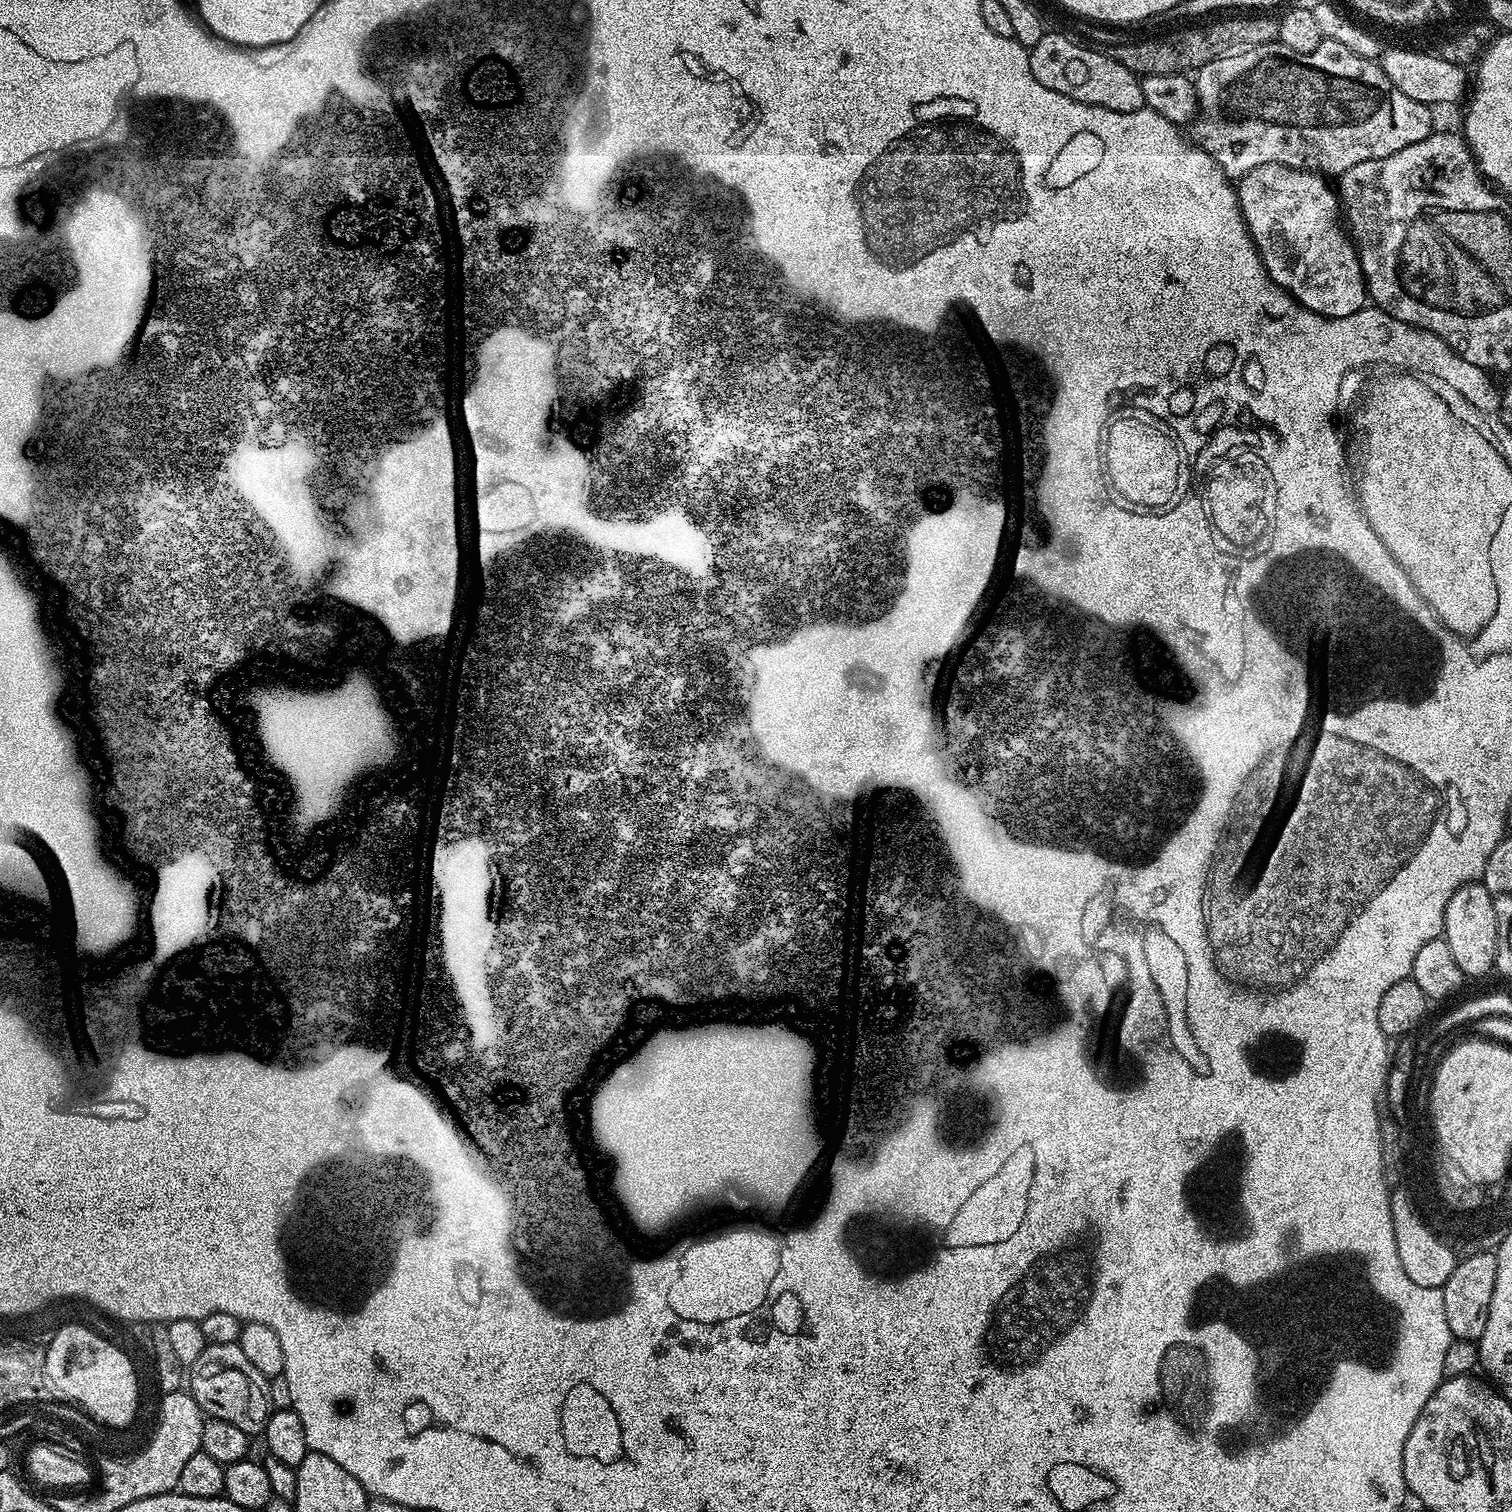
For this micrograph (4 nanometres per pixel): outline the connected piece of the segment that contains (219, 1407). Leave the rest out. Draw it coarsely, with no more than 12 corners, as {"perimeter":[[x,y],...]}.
{"perimeter":[[239,1343],[208,1345],[190,1365],[205,1417],[249,1438],[270,1415],[269,1377]]}

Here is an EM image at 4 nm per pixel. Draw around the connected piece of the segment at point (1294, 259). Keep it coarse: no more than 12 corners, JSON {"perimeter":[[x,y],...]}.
{"perimeter":[[1267,164],[1236,196],[1268,277],[1306,310],[1370,300],[1337,189]]}

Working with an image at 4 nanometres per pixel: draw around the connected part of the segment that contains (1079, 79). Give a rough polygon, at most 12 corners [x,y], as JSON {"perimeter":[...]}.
{"perimeter":[[1045,31],[1028,53],[1042,86],[1115,112],[1145,107],[1115,55]]}

